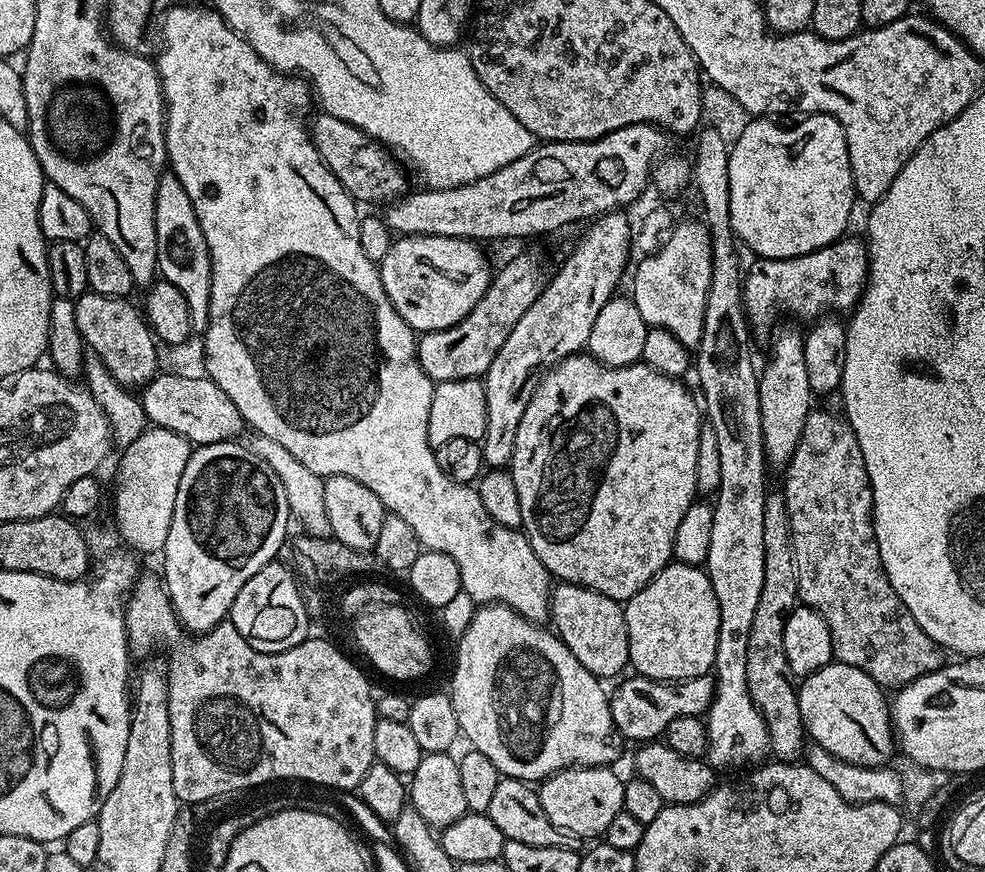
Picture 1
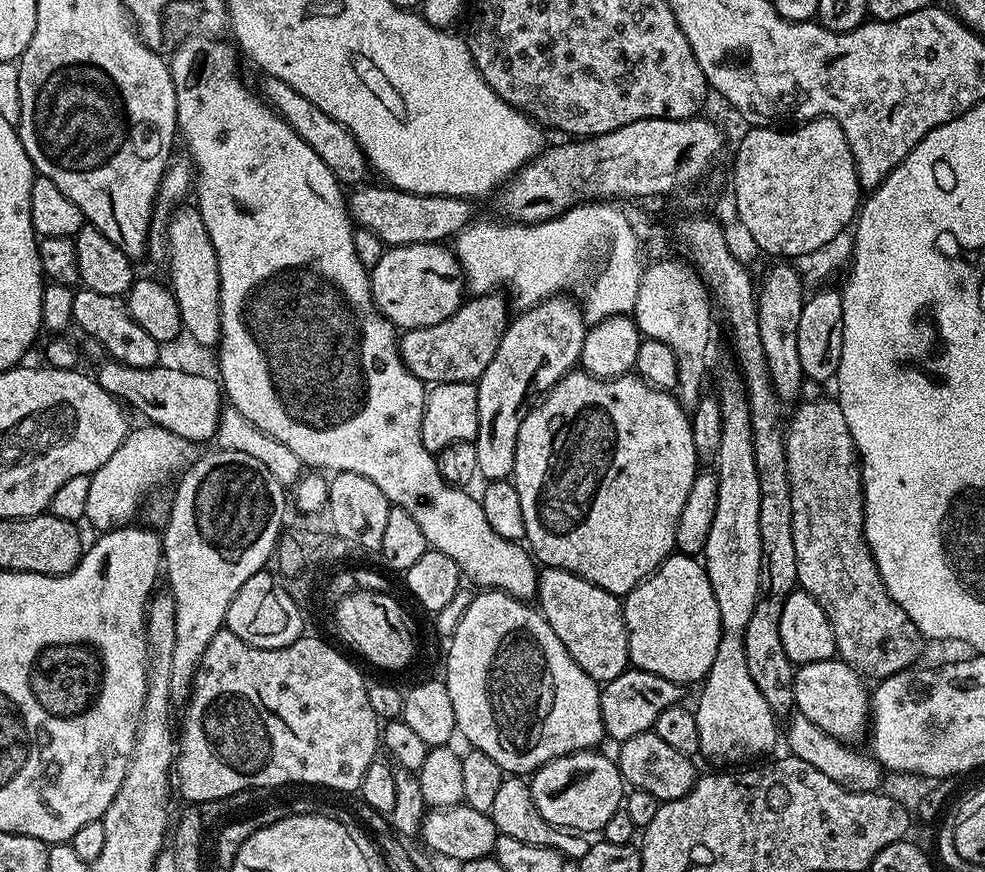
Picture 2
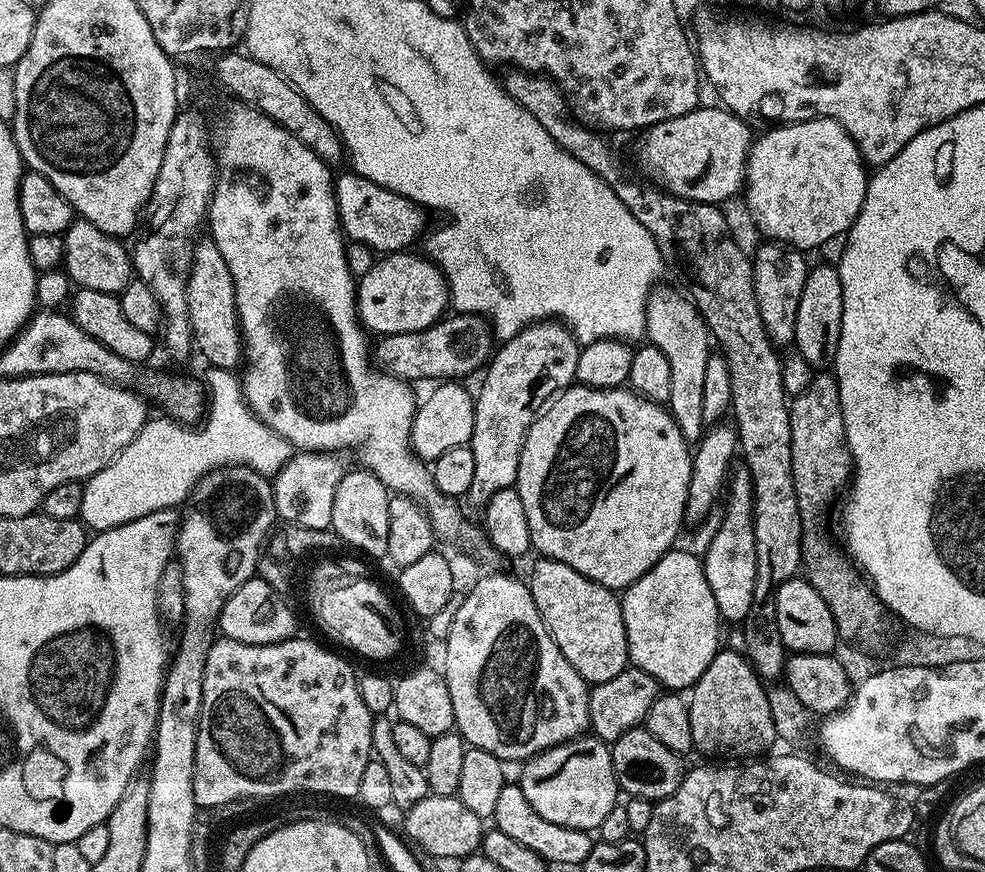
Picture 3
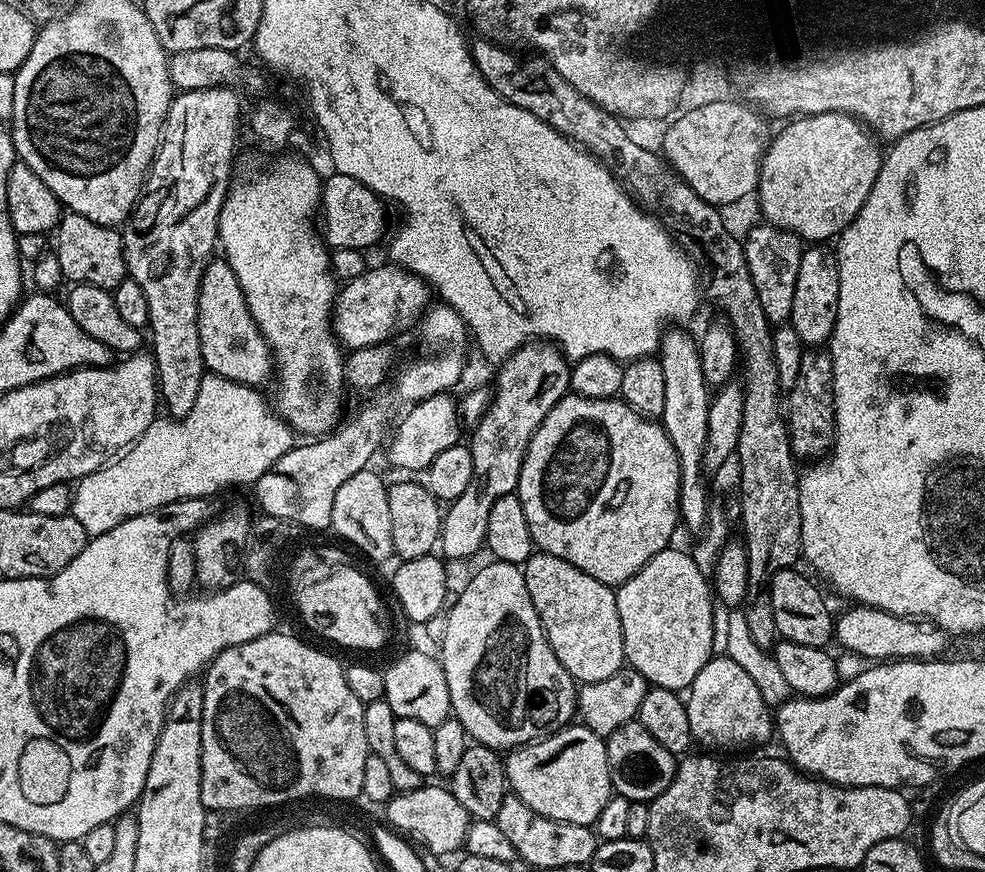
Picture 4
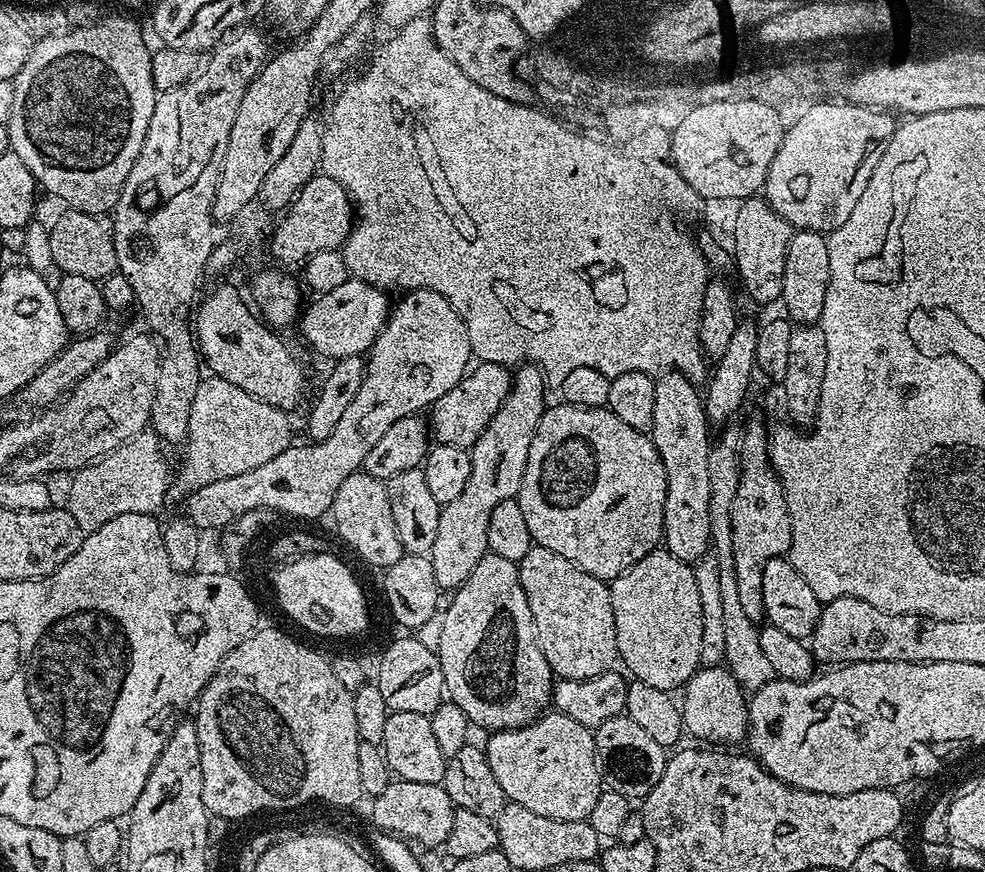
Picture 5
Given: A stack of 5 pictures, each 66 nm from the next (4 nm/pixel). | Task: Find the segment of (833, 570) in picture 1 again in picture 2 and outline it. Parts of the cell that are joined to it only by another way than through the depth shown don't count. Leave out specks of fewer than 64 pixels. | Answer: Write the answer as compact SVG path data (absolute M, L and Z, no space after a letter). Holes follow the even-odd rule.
M839 399L806 401L792 421L789 424L787 421L784 453L790 478L794 554L798 562L796 582L803 591L812 595L818 606L822 606L834 630L839 659L846 661L864 678L883 678L909 671L920 656L922 637L906 610L902 610L886 590L876 568L876 559L864 537L864 474Z

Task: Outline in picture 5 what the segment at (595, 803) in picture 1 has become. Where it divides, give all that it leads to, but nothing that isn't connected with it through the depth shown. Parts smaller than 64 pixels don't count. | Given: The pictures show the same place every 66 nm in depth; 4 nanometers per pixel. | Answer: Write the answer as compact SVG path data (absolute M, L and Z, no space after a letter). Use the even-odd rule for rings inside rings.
M552 710L524 728L493 732L487 738L490 768L502 786L505 801L526 806L526 810L534 810L542 818L588 819L602 795L596 737L589 728Z

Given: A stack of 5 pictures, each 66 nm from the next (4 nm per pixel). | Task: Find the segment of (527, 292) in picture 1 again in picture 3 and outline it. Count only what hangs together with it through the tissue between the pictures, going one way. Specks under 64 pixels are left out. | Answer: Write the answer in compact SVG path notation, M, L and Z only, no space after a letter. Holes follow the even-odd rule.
M452 314L426 330L379 337L374 344L374 364L379 371L405 382L456 382L464 378L460 376L479 373L493 352L492 329L483 316Z

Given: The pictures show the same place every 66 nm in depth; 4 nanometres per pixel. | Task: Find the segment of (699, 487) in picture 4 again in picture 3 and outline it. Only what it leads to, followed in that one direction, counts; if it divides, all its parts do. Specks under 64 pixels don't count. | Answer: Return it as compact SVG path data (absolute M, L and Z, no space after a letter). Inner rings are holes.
M653 288L648 295L644 330L647 343L658 346L658 350L666 354L666 362L670 362L670 398L666 407L685 439L696 442L706 428L702 418L702 386L706 382L710 333L695 303L687 295L684 296L679 296L672 288Z

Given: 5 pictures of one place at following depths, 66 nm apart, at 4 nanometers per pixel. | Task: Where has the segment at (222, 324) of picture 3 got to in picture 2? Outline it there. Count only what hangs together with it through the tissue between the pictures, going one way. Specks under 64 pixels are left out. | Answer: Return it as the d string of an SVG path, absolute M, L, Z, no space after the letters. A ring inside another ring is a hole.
M180 206L166 221L166 249L170 287L178 302L181 329L196 344L215 349L220 342L220 279L218 254L206 234L206 222L194 206Z

